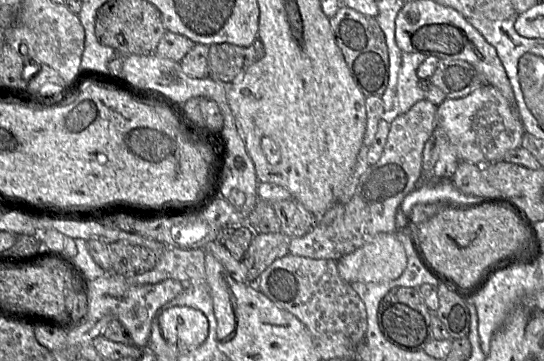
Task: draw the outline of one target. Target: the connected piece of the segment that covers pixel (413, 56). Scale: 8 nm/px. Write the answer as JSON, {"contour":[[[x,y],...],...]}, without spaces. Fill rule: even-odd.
{"contour":[[[402,52],[402,63],[397,81],[397,112],[407,112],[416,102],[425,98],[419,86],[416,71],[418,66],[427,58],[421,53]]]}

